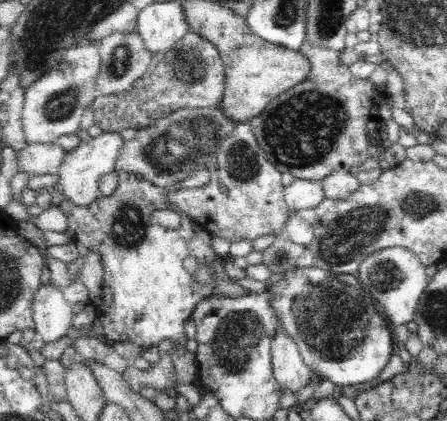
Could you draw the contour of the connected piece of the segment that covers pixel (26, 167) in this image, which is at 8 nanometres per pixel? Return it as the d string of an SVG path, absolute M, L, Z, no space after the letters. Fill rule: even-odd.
M59 143L30 145L16 153L16 173L27 173L29 178L57 174L66 151Z

